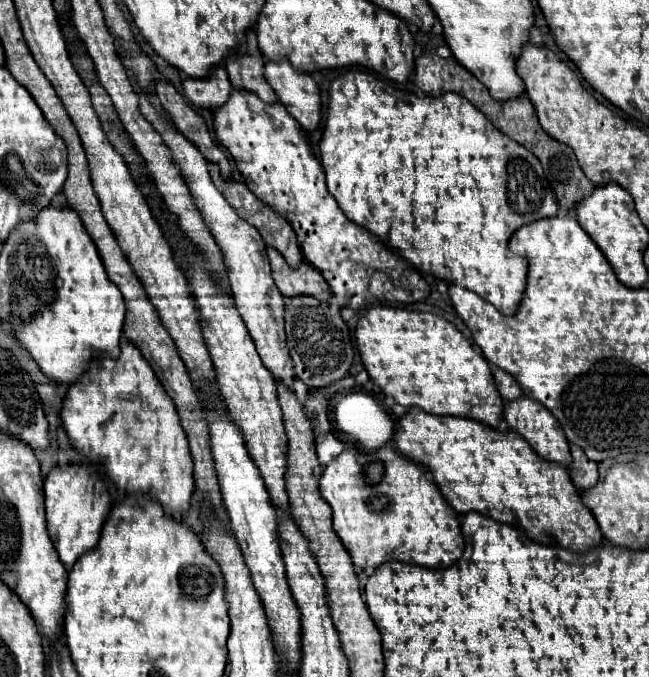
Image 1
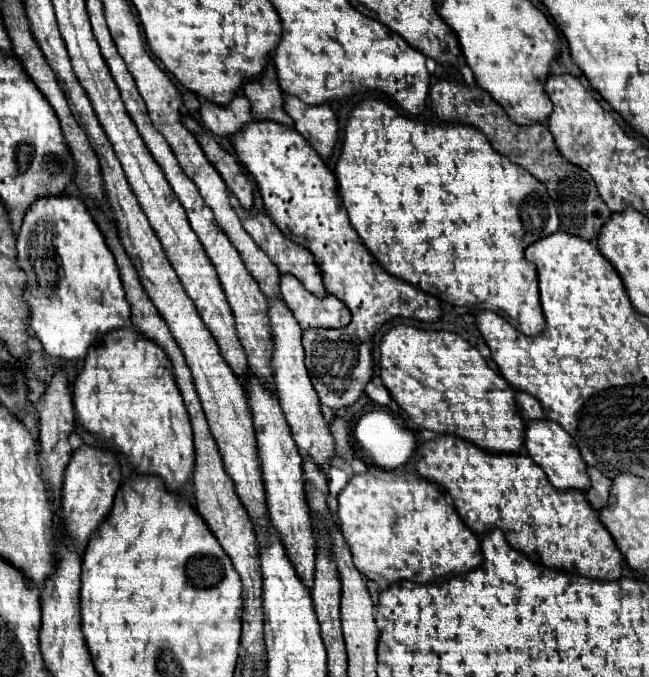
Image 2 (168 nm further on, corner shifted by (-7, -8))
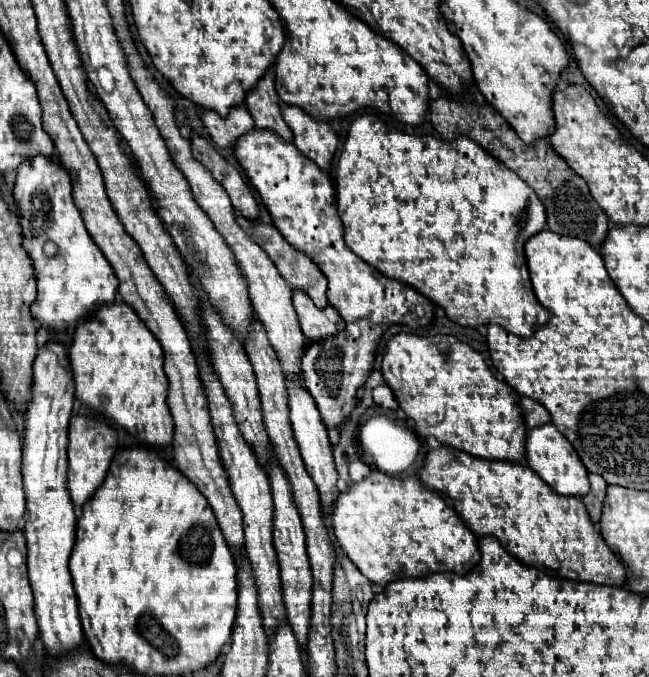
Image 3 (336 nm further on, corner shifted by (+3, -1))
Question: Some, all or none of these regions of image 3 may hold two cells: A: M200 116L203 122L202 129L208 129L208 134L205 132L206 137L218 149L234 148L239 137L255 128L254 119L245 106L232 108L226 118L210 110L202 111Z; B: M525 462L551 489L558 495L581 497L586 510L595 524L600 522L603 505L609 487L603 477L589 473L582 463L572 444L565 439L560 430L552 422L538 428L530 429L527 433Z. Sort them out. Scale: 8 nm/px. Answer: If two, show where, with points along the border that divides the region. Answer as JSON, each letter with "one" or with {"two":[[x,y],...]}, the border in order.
{"A":"one","B":{"two":[[589,473],[588,482],[590,488],[581,498]]}}

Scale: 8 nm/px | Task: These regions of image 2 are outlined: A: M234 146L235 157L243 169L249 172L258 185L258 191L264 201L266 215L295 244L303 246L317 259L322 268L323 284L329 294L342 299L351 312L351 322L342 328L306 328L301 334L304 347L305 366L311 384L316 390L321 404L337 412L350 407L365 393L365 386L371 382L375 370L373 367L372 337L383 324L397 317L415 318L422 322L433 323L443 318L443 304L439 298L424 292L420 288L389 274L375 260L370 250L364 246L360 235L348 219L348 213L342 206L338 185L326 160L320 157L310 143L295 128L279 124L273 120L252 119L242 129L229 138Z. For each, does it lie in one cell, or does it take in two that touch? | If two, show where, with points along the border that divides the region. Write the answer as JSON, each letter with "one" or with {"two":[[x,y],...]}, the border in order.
{"A":"one"}

